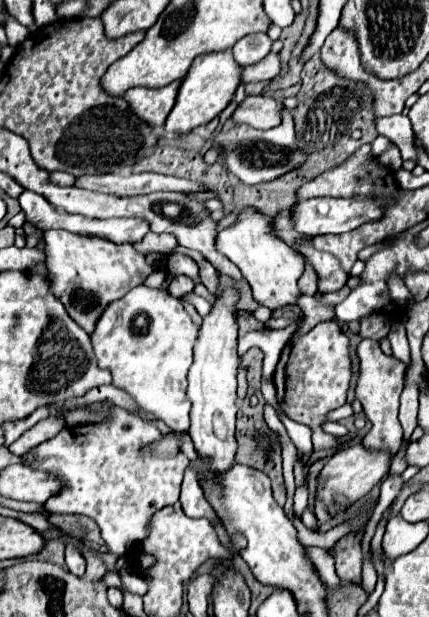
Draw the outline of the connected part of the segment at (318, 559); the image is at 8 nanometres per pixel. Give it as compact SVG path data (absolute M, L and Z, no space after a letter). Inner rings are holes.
M307 548L307 554L311 556L311 562L319 568L321 580L323 580L327 586L331 586L331 588L339 590L341 580L339 580L339 576L335 574L335 568L333 568L333 558L331 558L325 550L321 550L321 548Z

